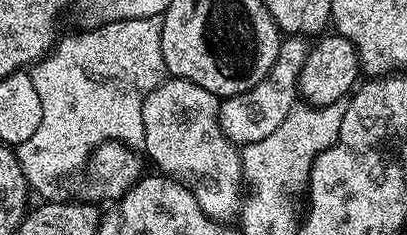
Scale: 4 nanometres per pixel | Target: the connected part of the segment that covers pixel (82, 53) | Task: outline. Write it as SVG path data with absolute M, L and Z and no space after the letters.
M145 17L117 21L98 29L77 31L71 37L57 42L54 48L29 70L36 95L40 95L42 118L32 139L16 146L18 162L26 176L26 184L42 196L55 196L58 184L74 172L85 170L86 162L97 145L106 141L121 141L123 145L137 146L144 139L144 99L156 86L167 80L168 74L162 54L162 19Z

